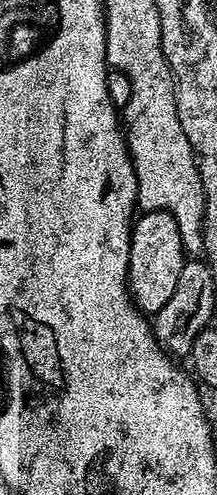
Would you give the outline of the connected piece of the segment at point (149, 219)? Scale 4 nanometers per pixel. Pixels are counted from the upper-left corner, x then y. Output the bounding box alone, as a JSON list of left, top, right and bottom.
[129,211,187,317]

